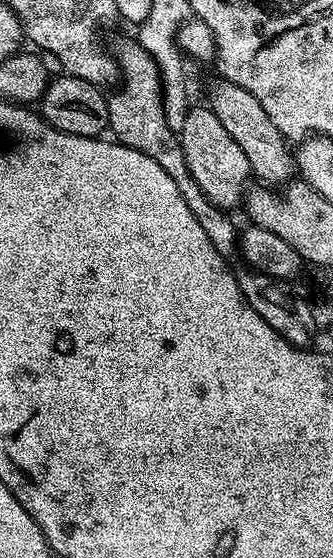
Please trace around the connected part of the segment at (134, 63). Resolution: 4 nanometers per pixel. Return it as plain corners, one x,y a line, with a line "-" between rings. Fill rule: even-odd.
132,42
124,48
124,53
118,56
118,89
120,92
108,96
108,128
116,143
125,144
158,162
170,178
174,178
174,186
182,190
182,198
186,198
186,206
198,218
202,230
206,230
208,242
220,251
221,257
238,248
238,228
232,225
232,220
225,209
220,208
202,190
198,190
198,182
194,182
188,173
186,158
180,149
177,133
166,122
164,109
164,87
160,84
160,71
154,58
138,42

